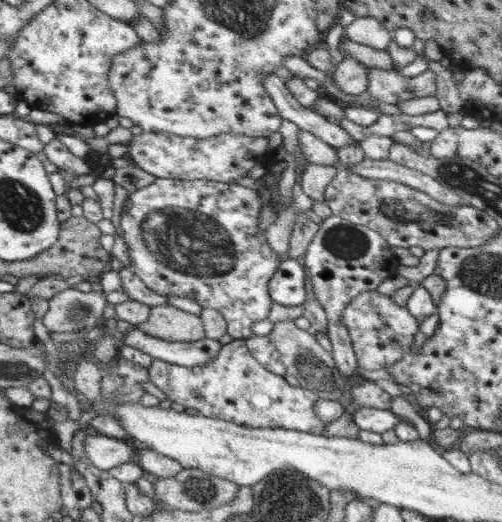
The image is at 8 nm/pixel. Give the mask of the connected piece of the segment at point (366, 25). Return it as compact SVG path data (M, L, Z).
M371 16L356 17L345 27L343 36L357 44L383 51L387 50L389 43L394 40L393 32L389 32L383 24L379 24Z

